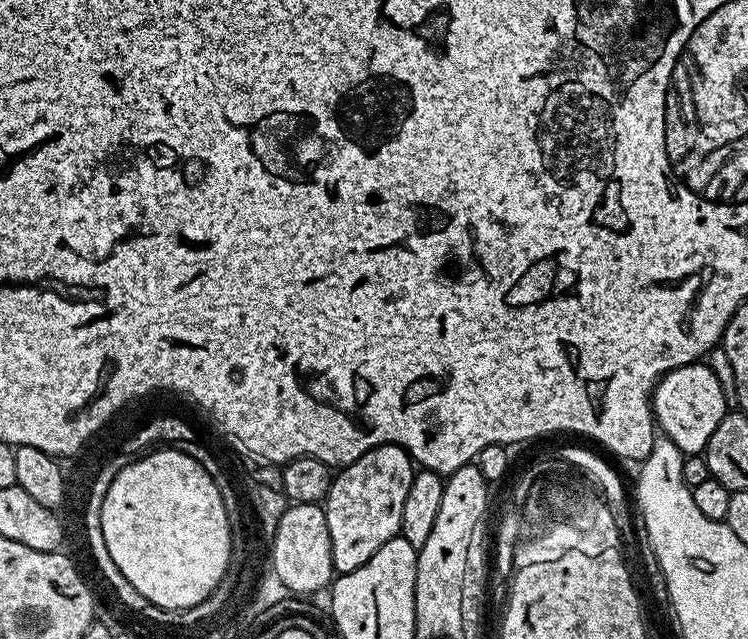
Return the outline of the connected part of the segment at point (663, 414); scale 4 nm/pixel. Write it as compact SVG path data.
M704 362L684 364L661 376L650 401L650 412L660 423L659 431L669 436L685 454L703 453L710 434L714 434L714 426L722 422L725 412L729 411L730 400L726 388L720 385L716 372L707 368Z

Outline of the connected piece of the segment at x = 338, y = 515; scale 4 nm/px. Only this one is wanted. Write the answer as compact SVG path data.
M378 444L353 464L343 465L333 475L328 498L322 507L326 514L326 526L330 530L333 566L337 573L358 570L386 542L398 535L402 522L402 506L406 506L406 493L414 475L414 461L403 448L396 444Z

